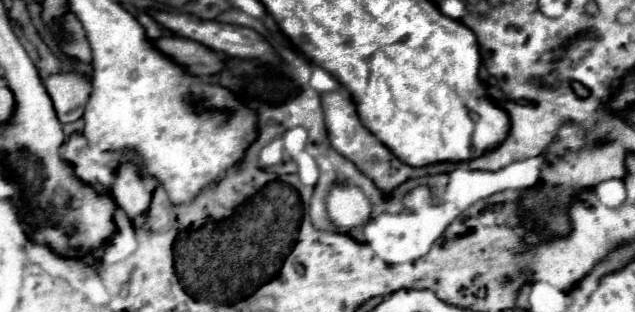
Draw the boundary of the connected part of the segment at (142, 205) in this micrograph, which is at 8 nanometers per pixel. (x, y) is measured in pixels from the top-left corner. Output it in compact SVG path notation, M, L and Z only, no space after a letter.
M126 163L118 169L112 195L130 221L144 217L150 209L150 193L146 191L142 177L132 163Z

